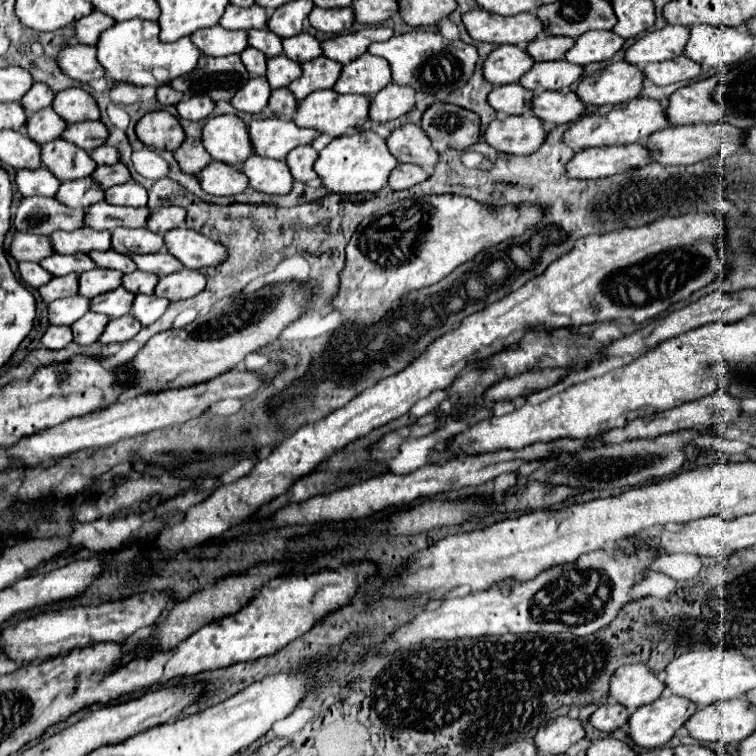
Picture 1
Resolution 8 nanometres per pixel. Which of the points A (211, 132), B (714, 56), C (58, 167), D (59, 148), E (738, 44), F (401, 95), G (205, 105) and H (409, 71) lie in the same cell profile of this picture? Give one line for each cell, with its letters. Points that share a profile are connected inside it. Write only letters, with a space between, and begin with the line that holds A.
A
B E
C D
F
G
H

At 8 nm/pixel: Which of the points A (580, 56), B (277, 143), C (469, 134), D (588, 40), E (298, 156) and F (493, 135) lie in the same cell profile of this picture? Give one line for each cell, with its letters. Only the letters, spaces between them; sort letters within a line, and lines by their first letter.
A D
B
C
E
F

